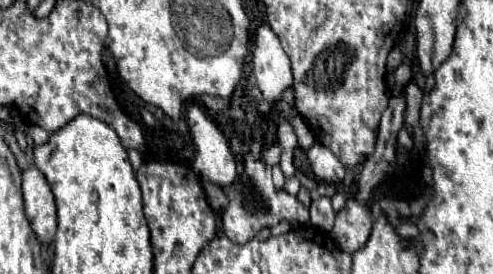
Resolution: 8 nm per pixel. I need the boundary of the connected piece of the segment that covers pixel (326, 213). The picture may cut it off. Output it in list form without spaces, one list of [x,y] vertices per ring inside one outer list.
[[[321,196],[319,200],[313,200],[311,208],[311,224],[325,230],[325,232],[331,232],[333,228],[333,220],[335,220],[335,212],[331,208],[331,200],[327,196]]]

